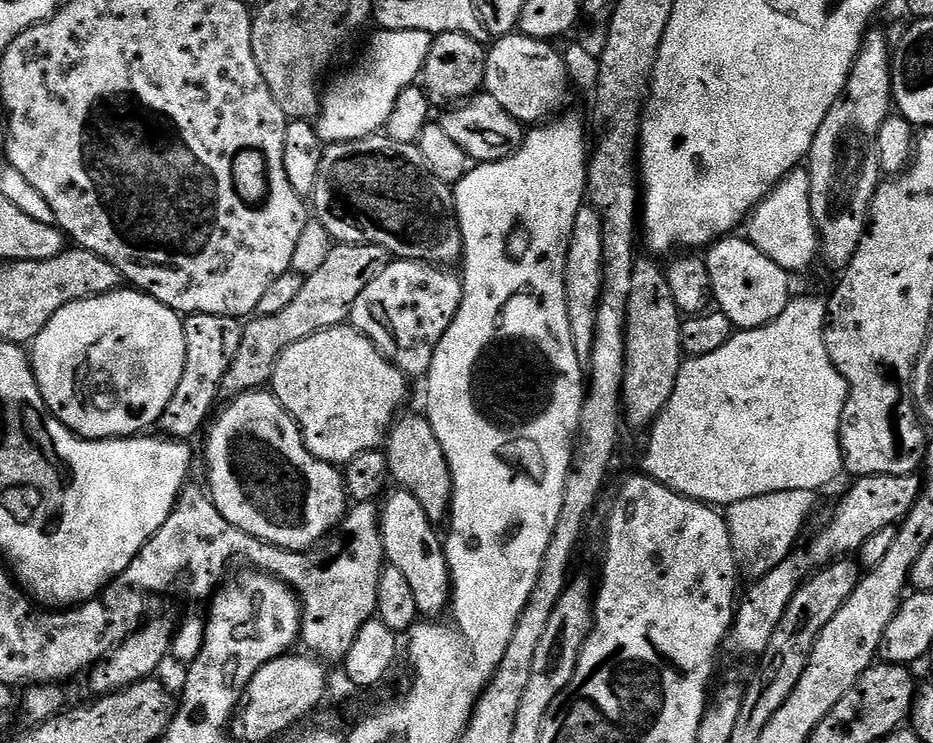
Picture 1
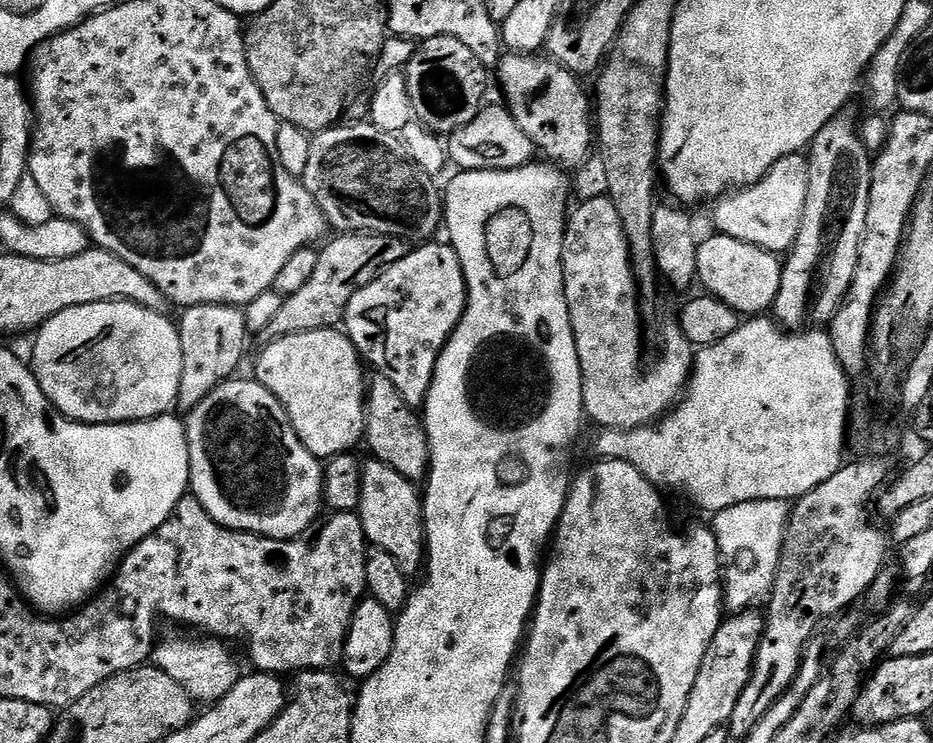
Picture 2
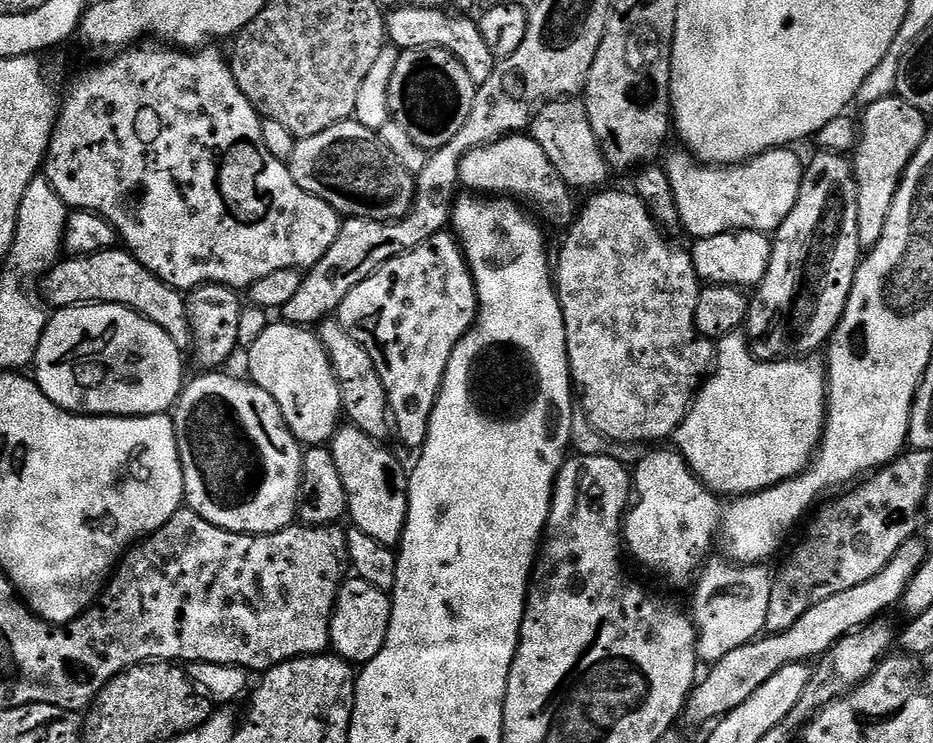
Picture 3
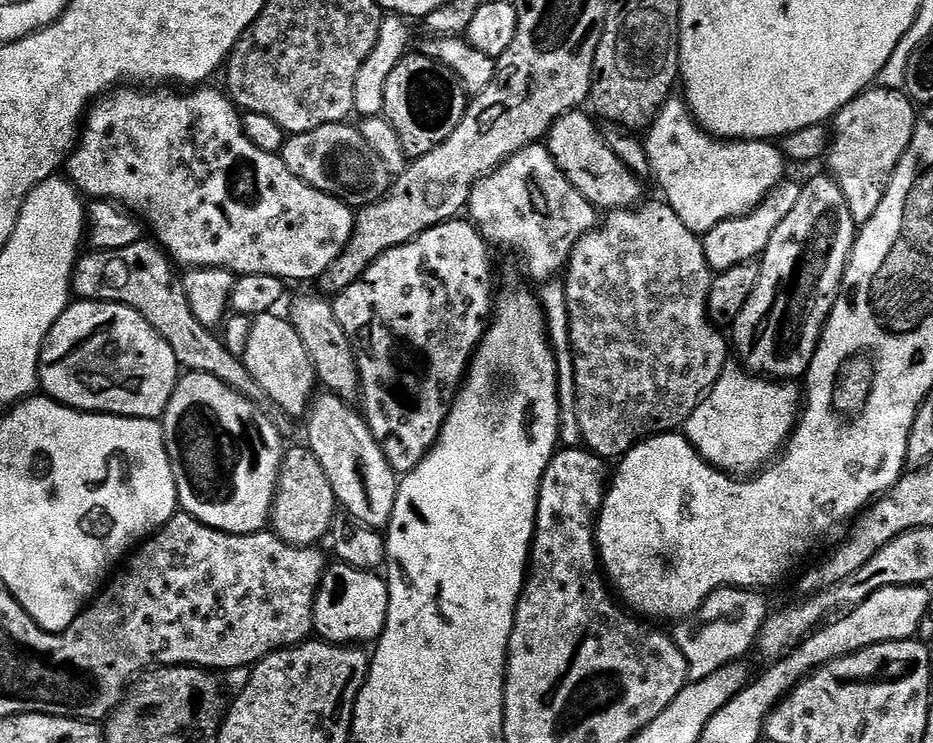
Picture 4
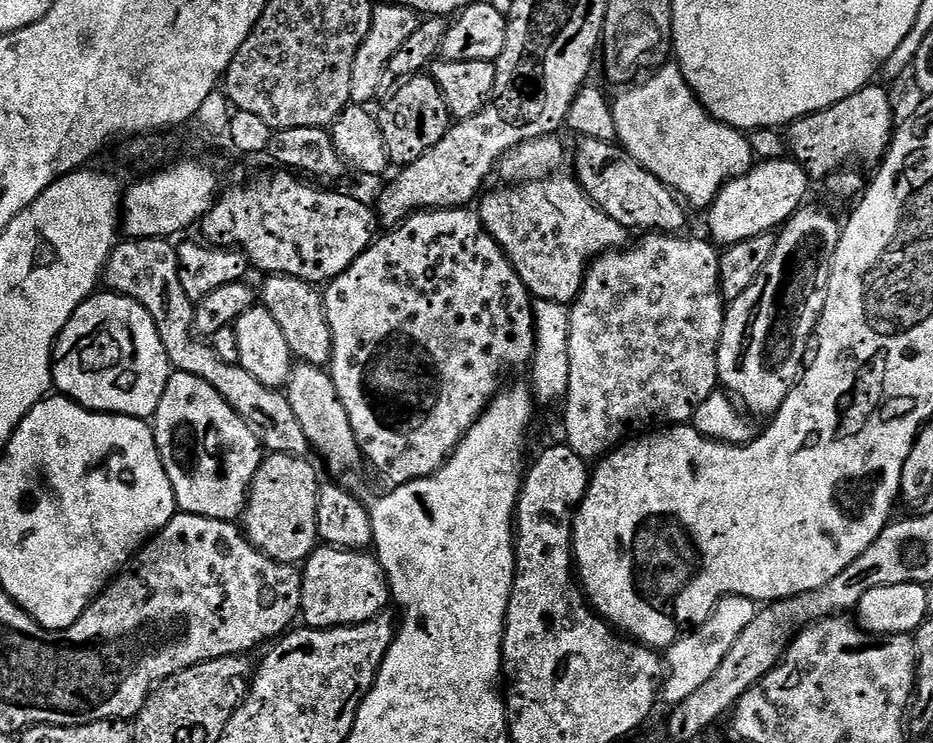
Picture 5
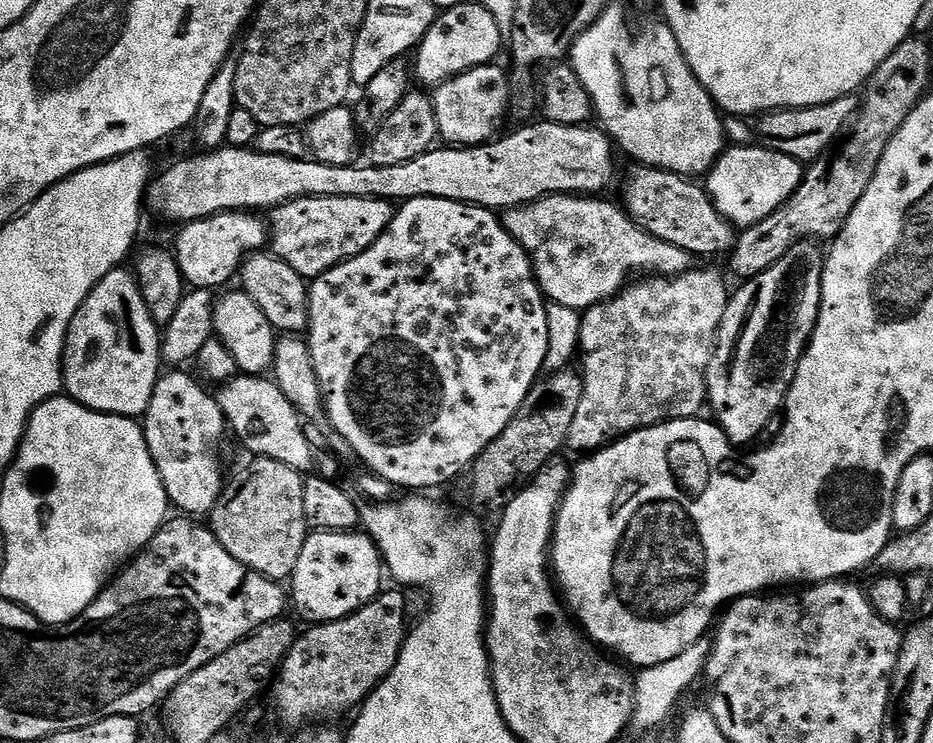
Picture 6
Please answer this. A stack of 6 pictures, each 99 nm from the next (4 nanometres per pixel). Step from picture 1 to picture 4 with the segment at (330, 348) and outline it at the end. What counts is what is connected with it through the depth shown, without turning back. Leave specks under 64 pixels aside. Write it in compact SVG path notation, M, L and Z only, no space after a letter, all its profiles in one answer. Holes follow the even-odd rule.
M271 311L253 319L250 346L246 346L242 359L265 397L269 396L286 415L303 417L314 399L315 388L318 388L316 371L291 319L284 317L283 320L276 315Z

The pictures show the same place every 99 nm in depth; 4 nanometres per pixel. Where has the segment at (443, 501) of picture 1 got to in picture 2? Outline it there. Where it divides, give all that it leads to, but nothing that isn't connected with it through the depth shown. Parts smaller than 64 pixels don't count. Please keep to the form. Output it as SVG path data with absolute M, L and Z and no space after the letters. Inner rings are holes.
M376 374L371 377L364 397L364 440L373 457L380 460L390 470L398 470L408 480L420 482L427 477L428 459L428 435L424 429L424 421L421 413L411 408L398 390L390 382L390 378Z

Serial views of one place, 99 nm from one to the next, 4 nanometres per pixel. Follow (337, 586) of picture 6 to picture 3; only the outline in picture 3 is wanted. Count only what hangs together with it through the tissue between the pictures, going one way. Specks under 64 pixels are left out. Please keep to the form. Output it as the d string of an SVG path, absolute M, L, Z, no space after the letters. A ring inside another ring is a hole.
M359 578L345 579L338 590L336 605L330 618L331 651L353 666L369 664L378 658L378 650L386 642L386 634L390 630L390 614L392 613L391 595L378 586L370 586L370 582Z

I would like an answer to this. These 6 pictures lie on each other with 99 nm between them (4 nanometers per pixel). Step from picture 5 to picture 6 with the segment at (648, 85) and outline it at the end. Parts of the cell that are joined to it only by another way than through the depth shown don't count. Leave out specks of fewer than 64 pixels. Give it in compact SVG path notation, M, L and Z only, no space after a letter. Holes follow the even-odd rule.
M616 2L609 3L605 12L603 12L585 32L581 32L578 39L572 44L570 67L576 71L576 77L580 79L582 86L586 86L586 94L590 94L595 119L597 121L599 119L601 120L599 123L602 125L603 131L611 137L615 147L619 149L619 151L621 148L626 155L633 156L633 158L637 160L635 162L637 165L645 168L661 168L663 172L673 172L679 176L687 176L689 178L700 178L711 172L712 167L716 165L716 159L724 153L726 139L723 130L722 116L717 109L716 103L710 98L710 94L702 86L702 82L698 82L698 78L690 70L690 66L678 46L678 38L674 38L674 34L667 23L659 23L660 24L654 25L653 28L646 29L645 32L638 33L637 36L632 36L632 30L628 26L628 18L623 6L616 4Z

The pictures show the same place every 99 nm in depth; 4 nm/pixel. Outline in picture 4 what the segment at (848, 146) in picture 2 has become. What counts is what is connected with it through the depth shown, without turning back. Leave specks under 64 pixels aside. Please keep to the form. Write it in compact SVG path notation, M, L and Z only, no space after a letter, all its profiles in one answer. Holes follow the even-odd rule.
M831 175L816 176L807 185L801 187L798 202L794 210L782 218L782 222L774 230L774 238L770 238L770 246L766 246L759 261L760 273L754 286L754 294L750 294L750 302L738 314L735 324L730 329L730 344L741 365L747 371L777 382L796 382L807 373L810 362L816 353L816 344L820 341L820 333L840 293L840 283L856 241L858 225L848 209L840 187Z

